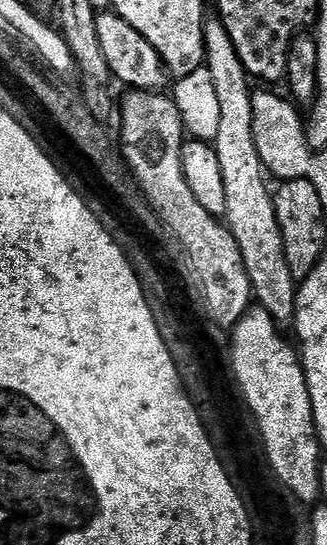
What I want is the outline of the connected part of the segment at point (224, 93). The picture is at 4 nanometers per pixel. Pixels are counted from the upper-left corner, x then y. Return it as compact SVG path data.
M209 17L205 21L205 61L203 64L211 73L211 81L215 85L215 97L219 97L219 133L215 146L219 153L219 165L223 168L223 190L227 192L227 209L223 219L229 232L239 245L239 253L243 253L243 265L247 269L247 277L251 281L253 298L278 325L292 324L297 314L298 280L291 277L291 269L287 265L287 257L283 249L283 237L279 229L279 221L275 217L271 187L265 184L267 172L259 157L259 149L255 149L255 133L253 132L253 97L254 88L249 88L251 77L245 72L243 61L239 61L239 53L235 53L235 45L231 37L227 37L227 29L220 17Z

